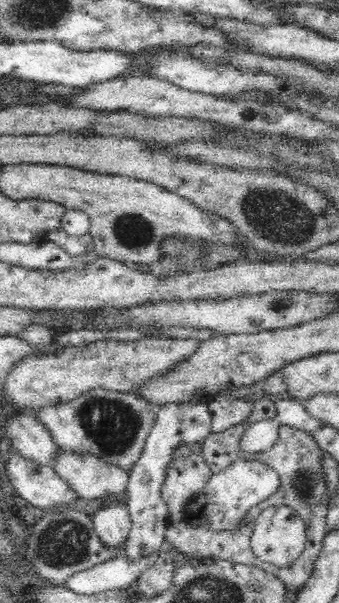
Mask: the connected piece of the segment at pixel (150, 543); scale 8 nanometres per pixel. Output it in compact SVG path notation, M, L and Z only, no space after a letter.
M207 399L188 403L167 403L156 410L156 423L147 437L139 460L131 468L131 478L129 478L125 492L128 495L126 504L132 524L123 554L129 558L139 558L162 548L169 520L167 504L161 498L161 486L165 483L167 466L172 461L173 448L179 448L189 442L199 442L212 432L211 413Z

